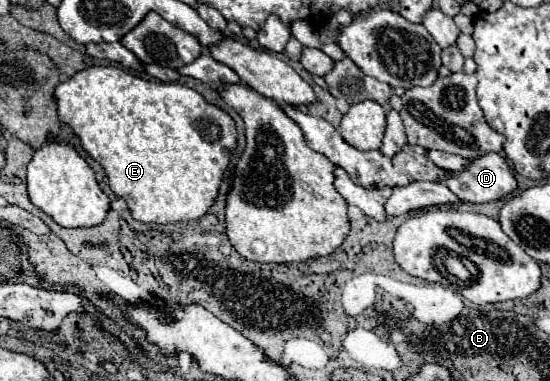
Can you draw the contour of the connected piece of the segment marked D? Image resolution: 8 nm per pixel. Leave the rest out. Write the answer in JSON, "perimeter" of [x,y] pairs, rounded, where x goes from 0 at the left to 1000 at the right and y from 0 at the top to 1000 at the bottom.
{"perimeter":[[[880,402],[865,417],[855,417],[851,438],[844,449],[815,449],[807,470],[800,470],[833,522],[855,528],[855,533],[887,533],[920,517],[938,496],[938,470],[920,428],[920,417],[905,402]]]}

